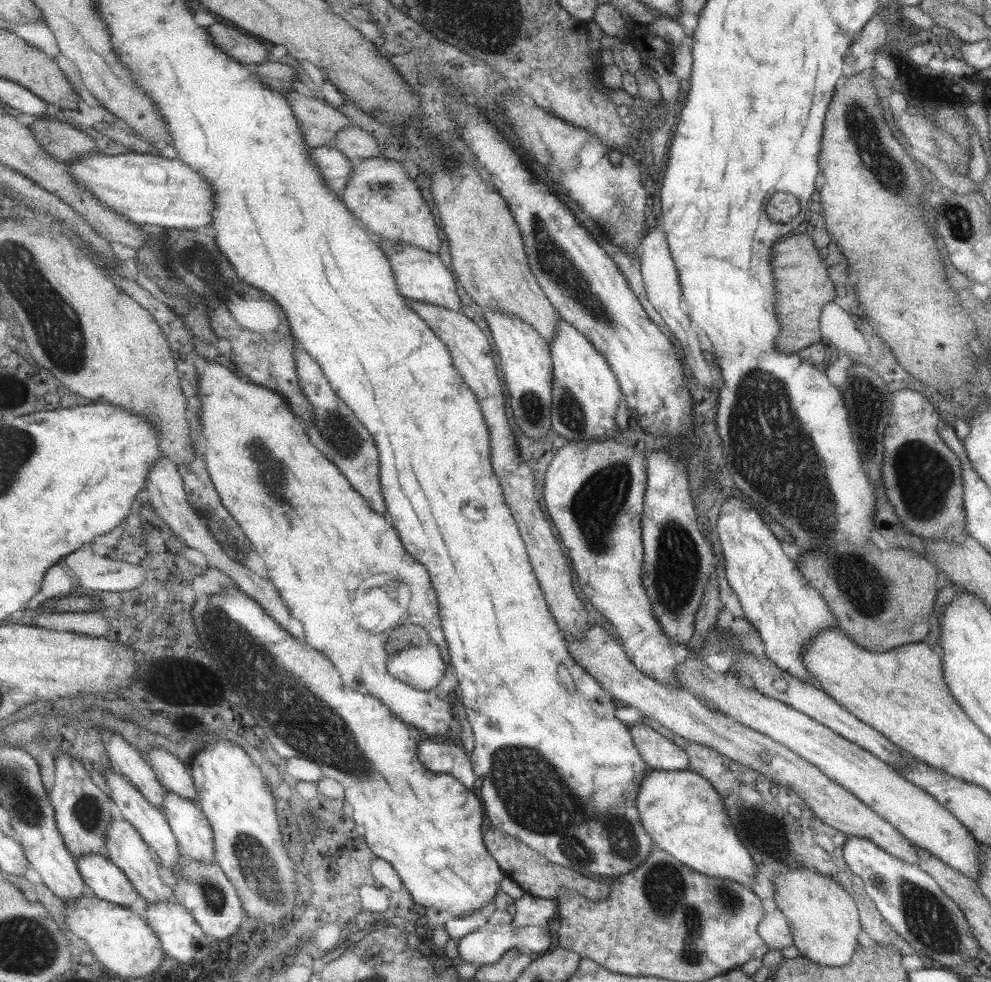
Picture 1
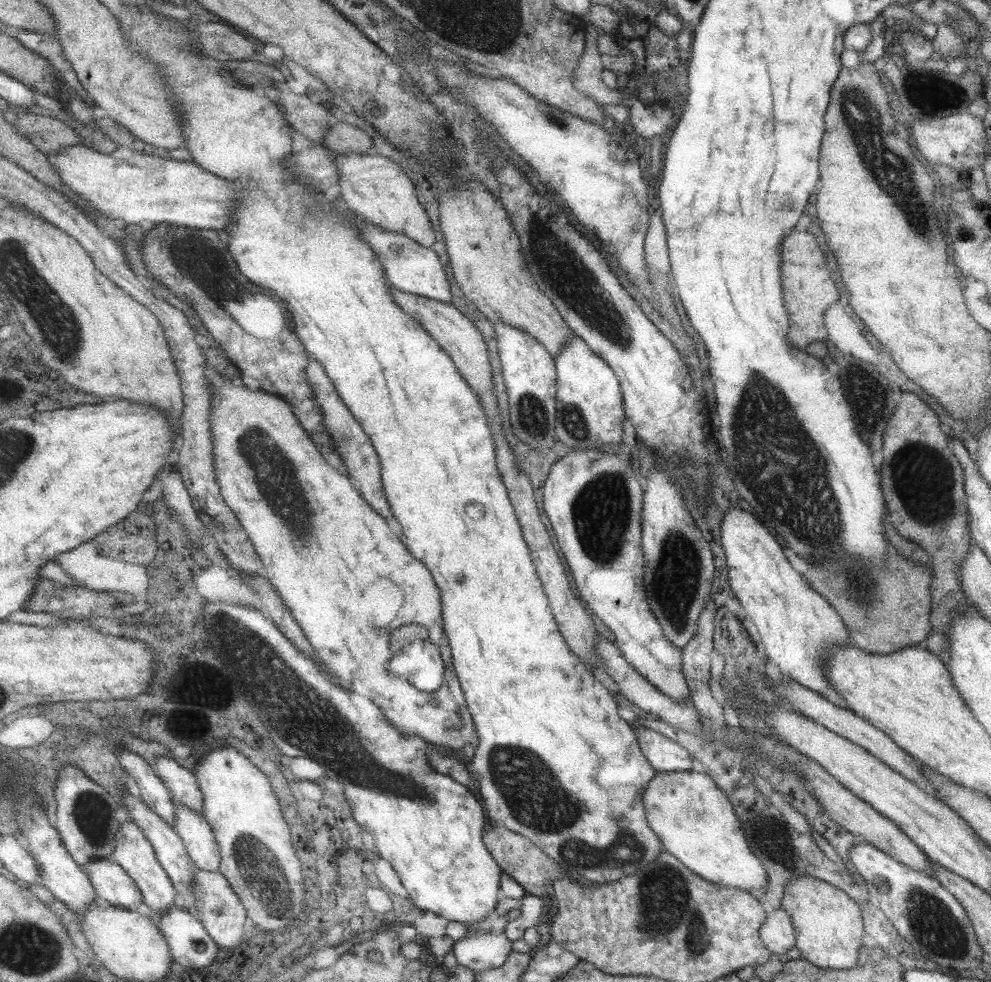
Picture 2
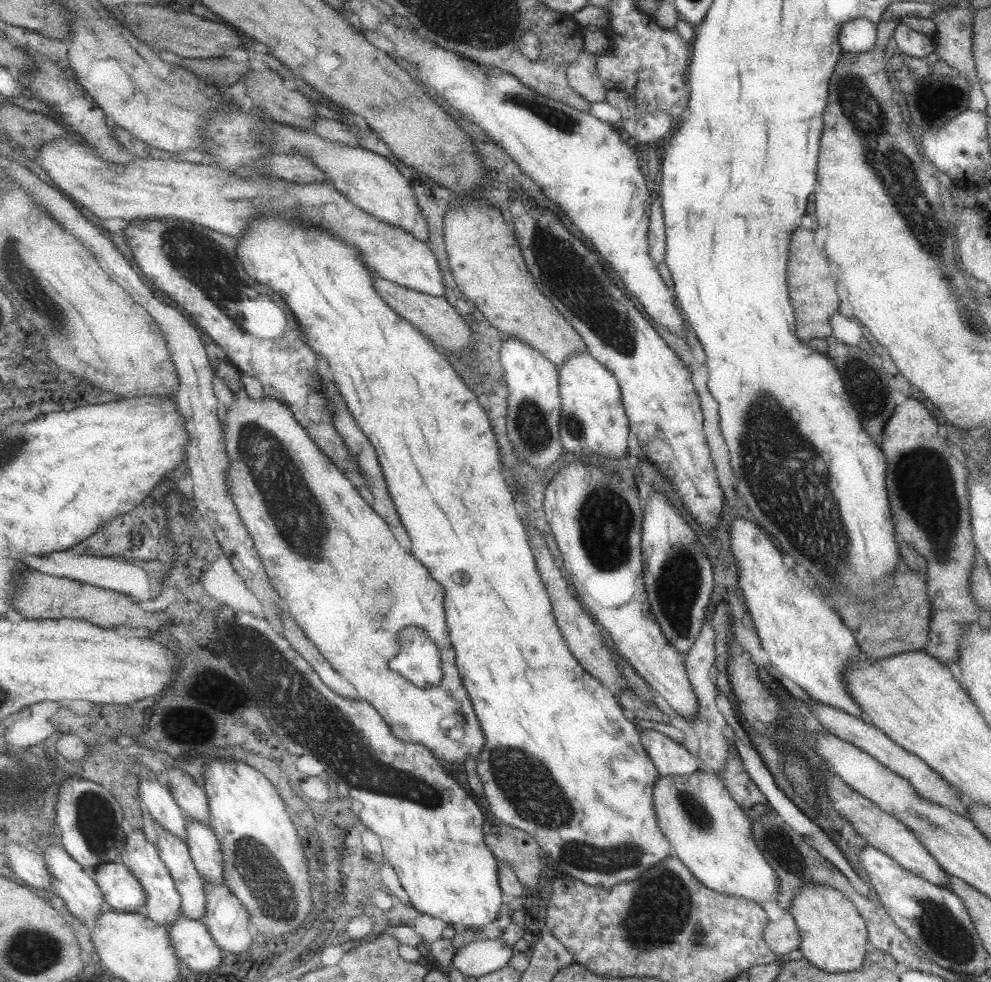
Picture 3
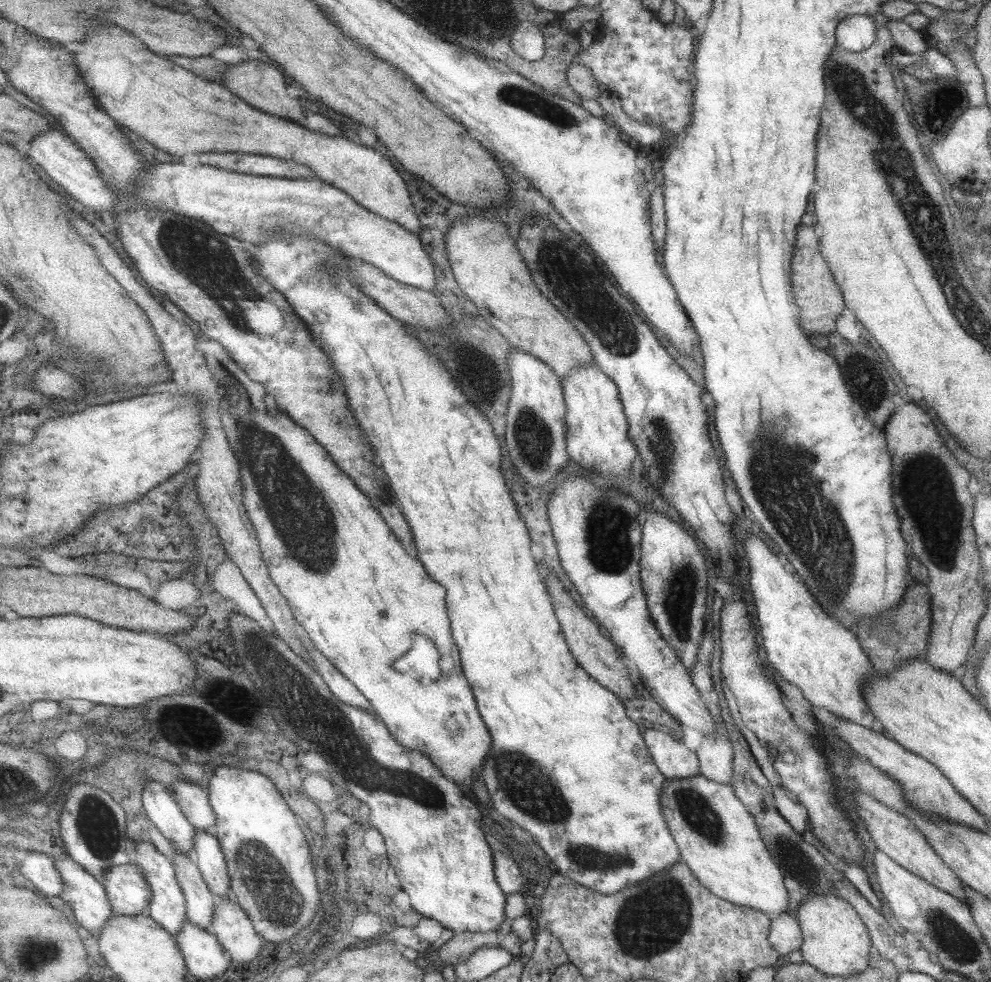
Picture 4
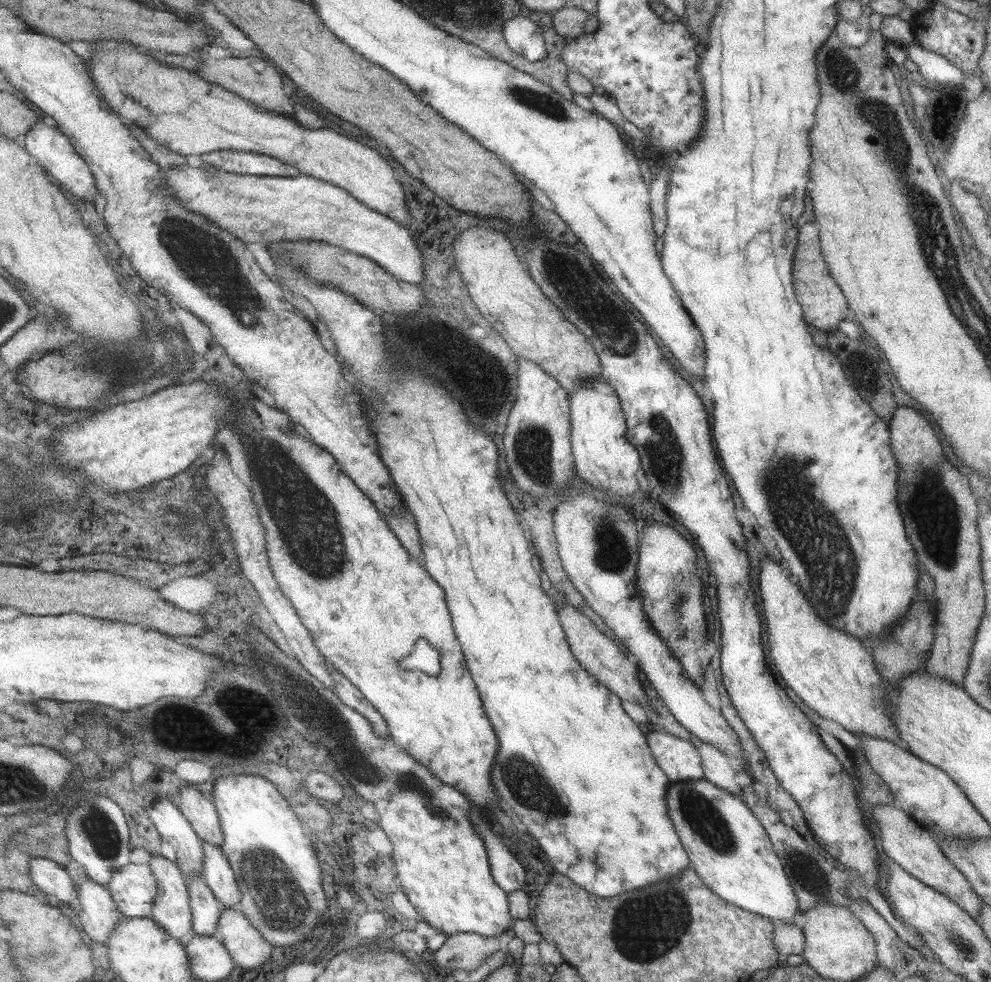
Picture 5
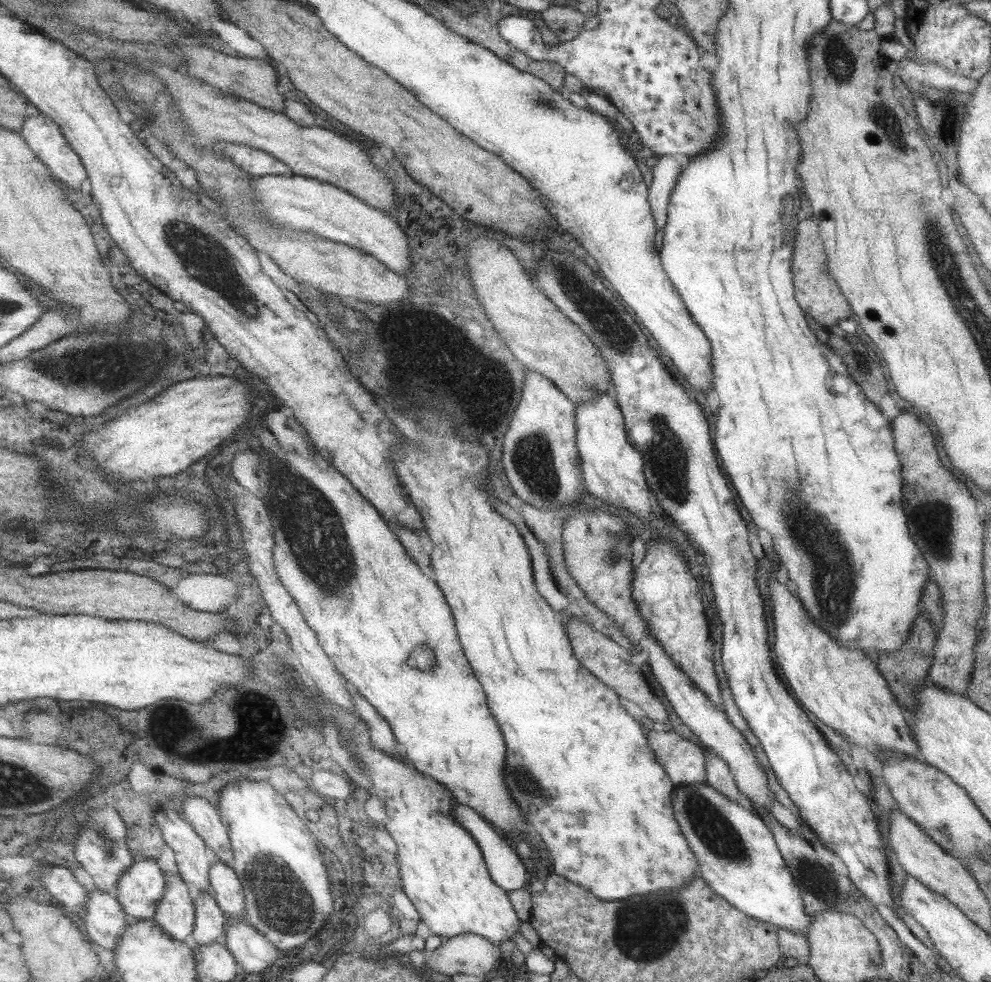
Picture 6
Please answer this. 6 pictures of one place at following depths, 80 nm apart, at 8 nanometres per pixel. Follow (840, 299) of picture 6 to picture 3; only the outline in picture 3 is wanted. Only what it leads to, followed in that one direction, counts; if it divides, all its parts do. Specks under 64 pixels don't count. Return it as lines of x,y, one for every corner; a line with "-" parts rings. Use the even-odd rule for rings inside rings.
801,226
791,235
786,266
788,295
793,305
795,316
795,332
797,338
807,342
811,338
825,338
831,335
829,319
838,312
839,298
835,291
835,283
829,275
827,258
822,250
813,243
813,231

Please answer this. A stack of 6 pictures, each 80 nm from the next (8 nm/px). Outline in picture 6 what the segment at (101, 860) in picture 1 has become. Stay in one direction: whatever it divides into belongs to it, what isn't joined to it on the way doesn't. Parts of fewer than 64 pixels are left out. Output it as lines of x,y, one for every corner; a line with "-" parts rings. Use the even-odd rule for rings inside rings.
157,859
135,861
116,886
116,897
121,901
129,918
155,918
160,900
165,896
168,878

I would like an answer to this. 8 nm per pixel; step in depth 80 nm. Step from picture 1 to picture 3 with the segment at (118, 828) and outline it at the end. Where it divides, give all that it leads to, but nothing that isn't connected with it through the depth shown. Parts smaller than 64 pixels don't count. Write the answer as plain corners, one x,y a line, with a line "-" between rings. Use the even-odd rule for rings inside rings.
134,830
126,836
126,845
122,850
123,863
132,868
134,875
140,878
148,892
147,915
151,920
156,921
161,926
172,926
182,915
184,908
183,897
177,888
176,880
164,858
160,855
157,845
152,844
145,838
142,830

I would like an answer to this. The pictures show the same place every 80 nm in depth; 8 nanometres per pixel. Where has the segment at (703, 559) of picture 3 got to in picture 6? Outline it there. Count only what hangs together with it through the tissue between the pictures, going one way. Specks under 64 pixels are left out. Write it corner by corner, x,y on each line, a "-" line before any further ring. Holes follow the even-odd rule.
655,540
645,544
645,556
633,570
633,582
631,584
631,594
633,602
636,604
640,618
644,623
646,631
654,637
657,645
663,648
663,651
673,661
674,666
681,669
689,680
715,705
715,708
724,710
721,691
717,683
717,676
713,669
712,643
709,639
709,626
703,613
701,605
701,594
697,589
697,582
689,573
687,562
681,556
681,551
675,546
671,546
665,540

